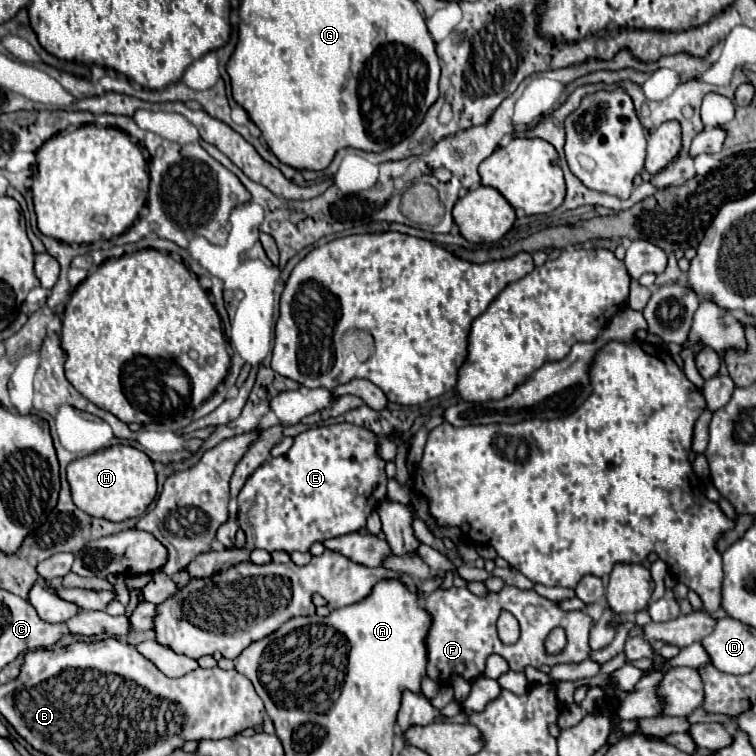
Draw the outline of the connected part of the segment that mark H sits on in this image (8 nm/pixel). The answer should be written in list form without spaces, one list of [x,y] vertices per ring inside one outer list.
[[[130,444],[110,446],[96,454],[78,458],[66,468],[68,484],[74,504],[90,516],[122,522],[126,518],[142,516],[146,506],[156,498],[156,472],[152,460]]]

